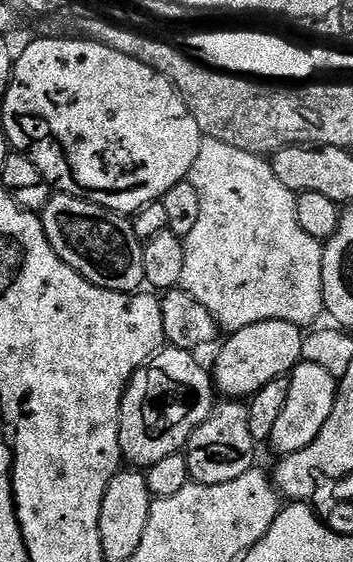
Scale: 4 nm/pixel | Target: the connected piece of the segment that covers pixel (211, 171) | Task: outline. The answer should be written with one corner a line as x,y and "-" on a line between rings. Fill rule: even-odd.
204,138
201,142
201,150
197,150
197,162
193,162
191,175
189,177
193,190
197,190
197,198
201,202
201,214
197,217
191,233
185,237
185,267
181,273
179,287
189,293
205,310
213,314
213,318
219,324
224,333
230,334
241,330
245,326
253,326
257,322
269,322
270,320
280,320
281,322
293,322
297,327
306,329
314,325
320,315
324,315
323,307
323,245
324,241
317,238
309,238
305,230
301,230
301,222
297,222
297,202
296,193
289,190
289,186
284,186
277,179
277,174
273,174
270,159
255,156
245,150
237,150
237,146
229,146
225,142
217,142

